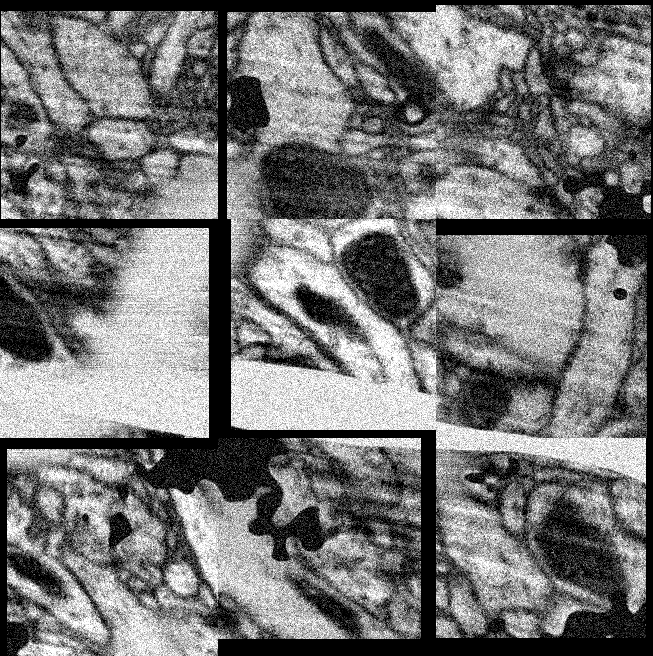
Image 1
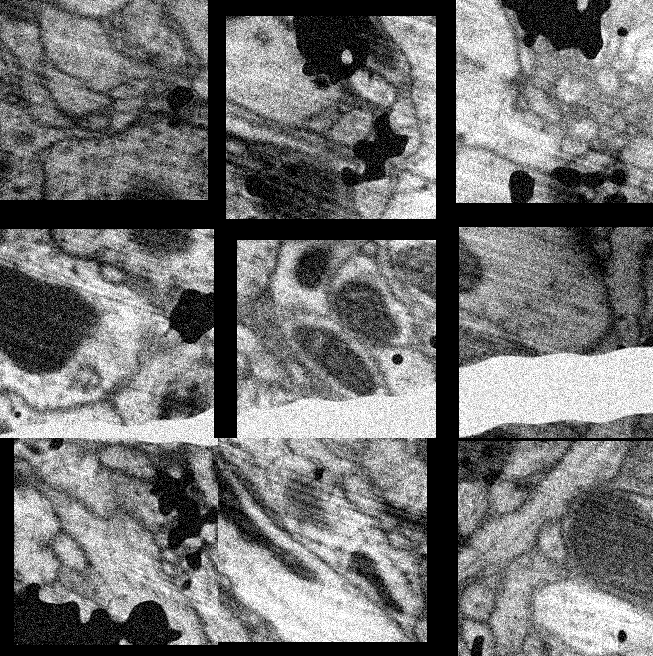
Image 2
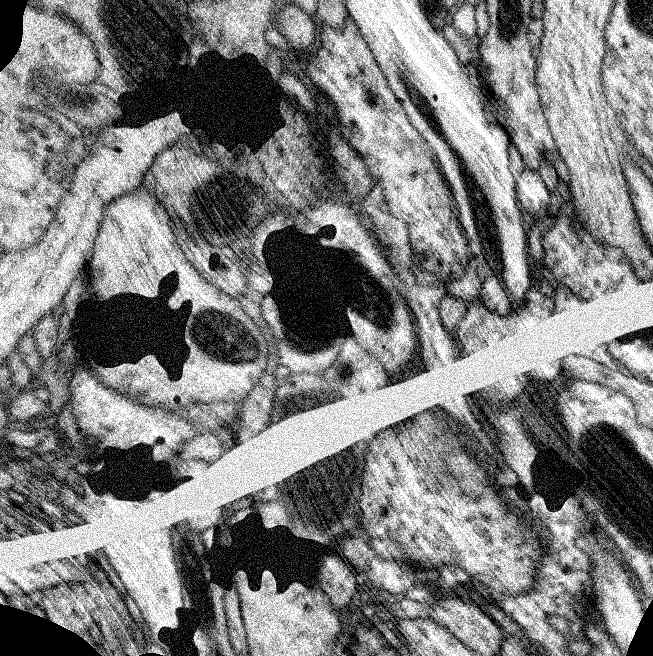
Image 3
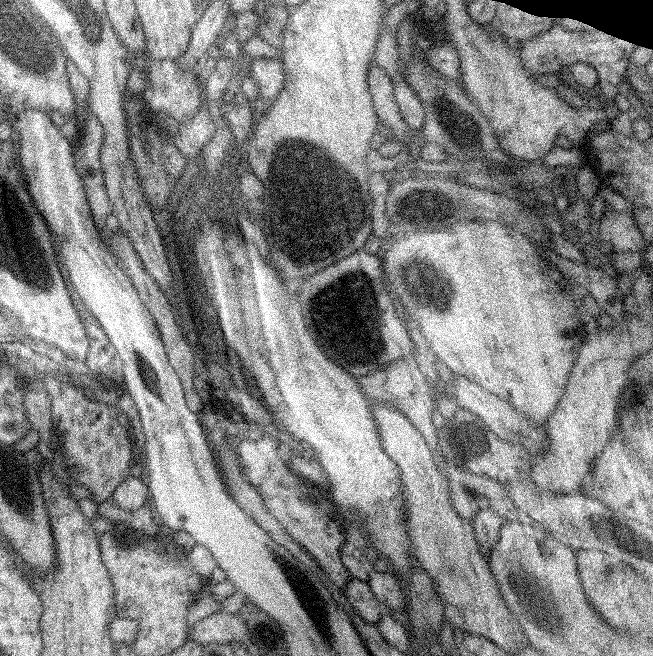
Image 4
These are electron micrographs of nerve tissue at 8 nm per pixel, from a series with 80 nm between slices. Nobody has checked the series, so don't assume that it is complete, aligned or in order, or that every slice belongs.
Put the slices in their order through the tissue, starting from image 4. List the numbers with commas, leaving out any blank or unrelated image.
4, 1, 3, 2

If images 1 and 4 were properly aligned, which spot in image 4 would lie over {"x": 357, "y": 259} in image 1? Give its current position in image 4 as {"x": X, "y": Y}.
{"x": 328, "y": 305}

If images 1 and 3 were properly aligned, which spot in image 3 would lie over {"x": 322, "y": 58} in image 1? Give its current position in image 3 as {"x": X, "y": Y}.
{"x": 243, "y": 606}

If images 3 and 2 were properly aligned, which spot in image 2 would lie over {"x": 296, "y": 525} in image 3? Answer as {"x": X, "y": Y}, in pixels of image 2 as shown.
{"x": 300, "y": 147}

